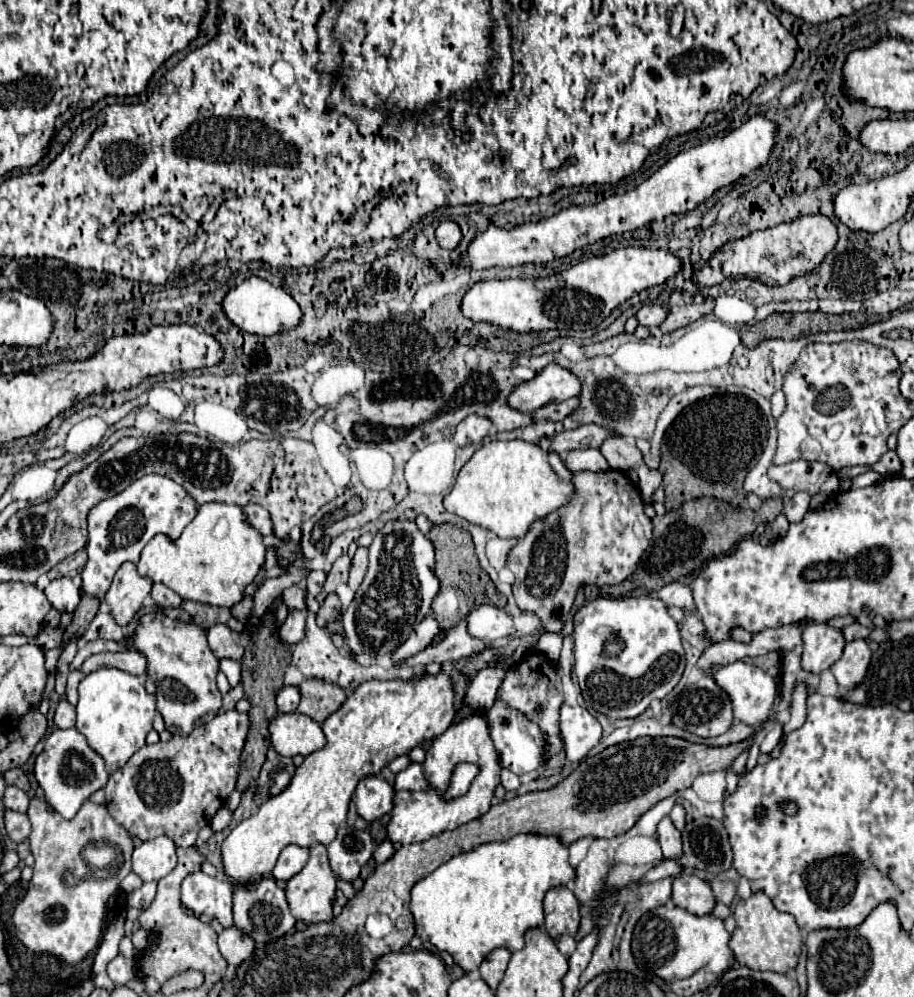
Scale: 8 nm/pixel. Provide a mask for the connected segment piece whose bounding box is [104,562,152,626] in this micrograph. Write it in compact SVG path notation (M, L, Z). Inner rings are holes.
M124 562L118 568L104 600L110 604L112 616L120 626L128 624L134 618L144 598L150 594L150 588L152 588L152 580L140 576L136 572L136 564Z

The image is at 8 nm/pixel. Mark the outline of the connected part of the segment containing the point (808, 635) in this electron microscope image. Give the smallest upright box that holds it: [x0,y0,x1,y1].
[802,624,844,674]

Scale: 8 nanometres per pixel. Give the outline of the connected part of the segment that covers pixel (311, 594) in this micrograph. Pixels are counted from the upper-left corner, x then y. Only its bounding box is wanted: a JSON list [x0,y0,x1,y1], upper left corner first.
[306,570,326,600]

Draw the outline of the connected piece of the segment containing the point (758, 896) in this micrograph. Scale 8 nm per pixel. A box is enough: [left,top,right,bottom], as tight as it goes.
[730,892,802,974]

